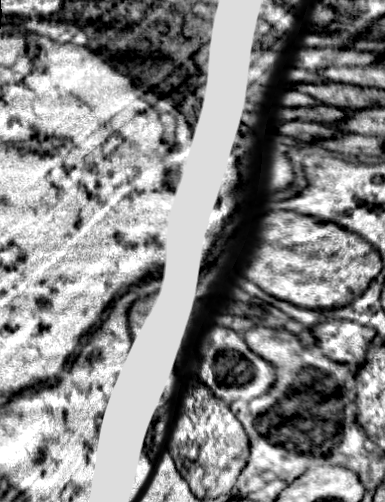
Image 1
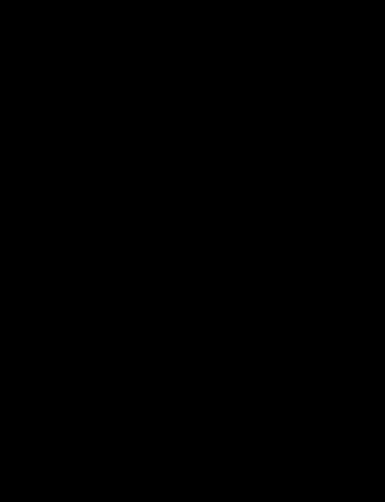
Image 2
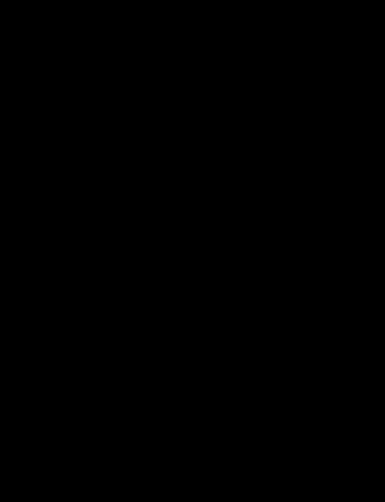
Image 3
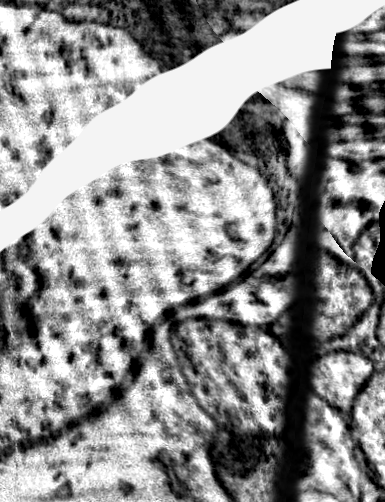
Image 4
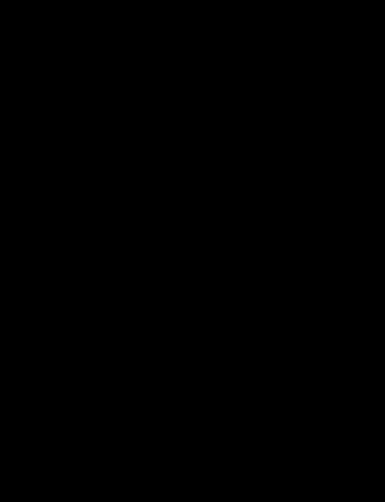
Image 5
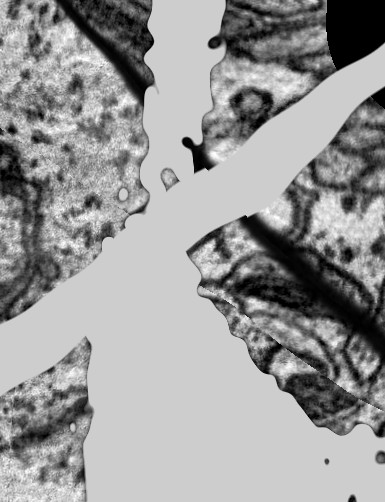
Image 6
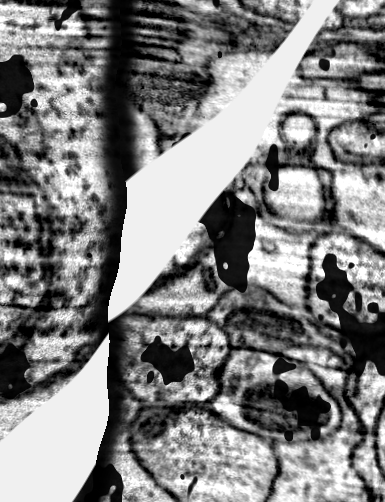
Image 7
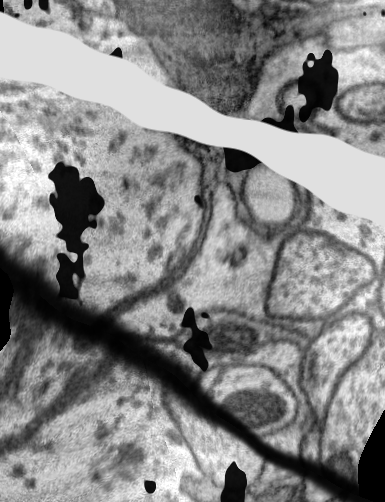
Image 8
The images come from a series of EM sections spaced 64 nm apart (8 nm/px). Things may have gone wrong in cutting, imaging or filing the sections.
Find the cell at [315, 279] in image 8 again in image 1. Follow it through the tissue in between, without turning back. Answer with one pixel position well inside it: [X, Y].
[313, 264]

